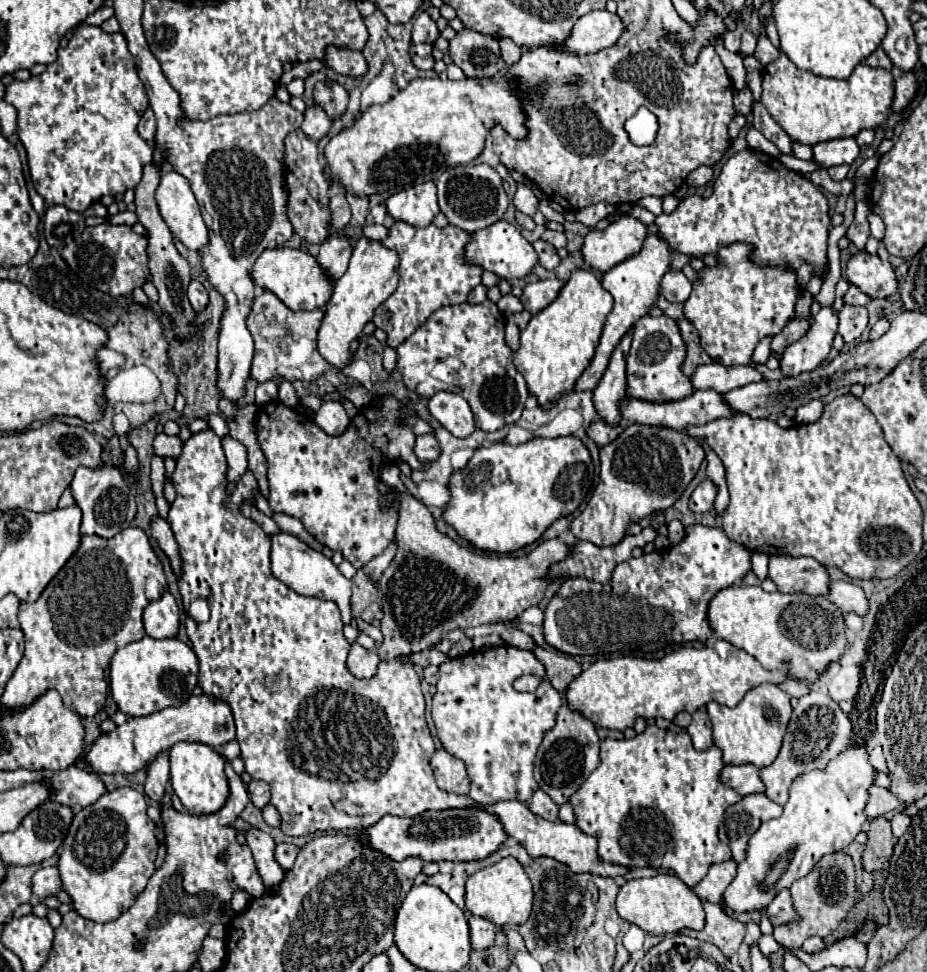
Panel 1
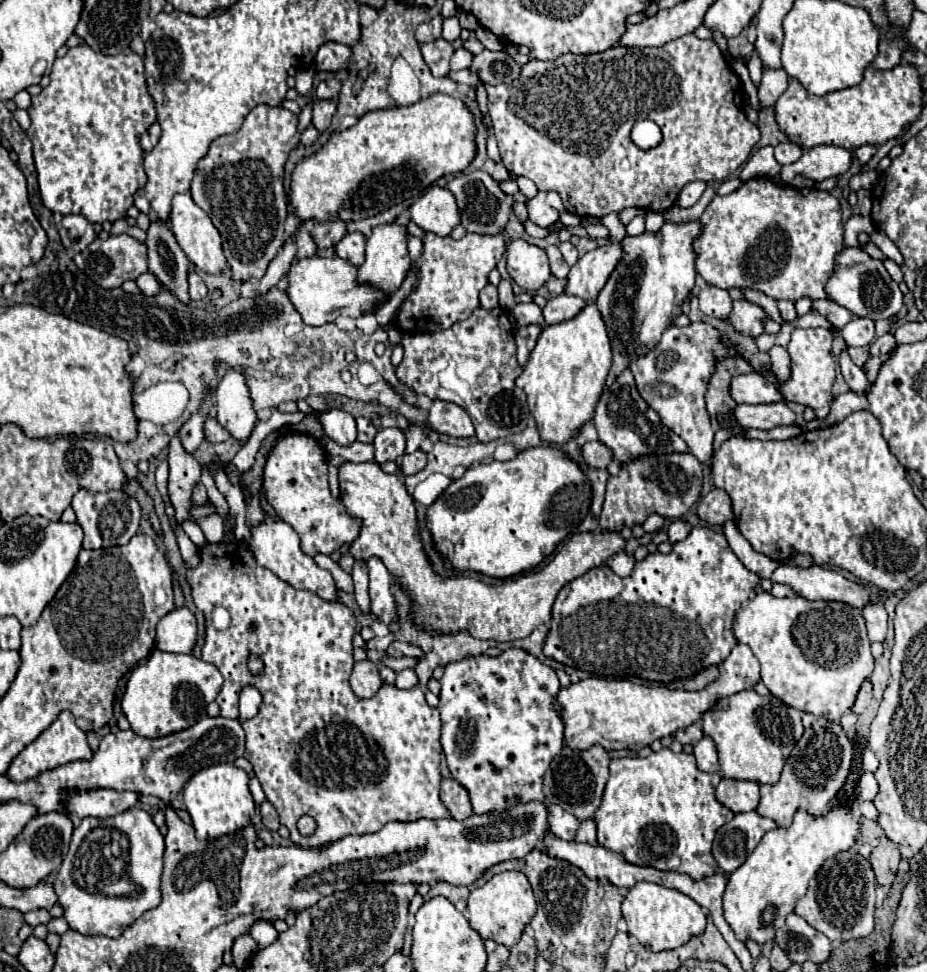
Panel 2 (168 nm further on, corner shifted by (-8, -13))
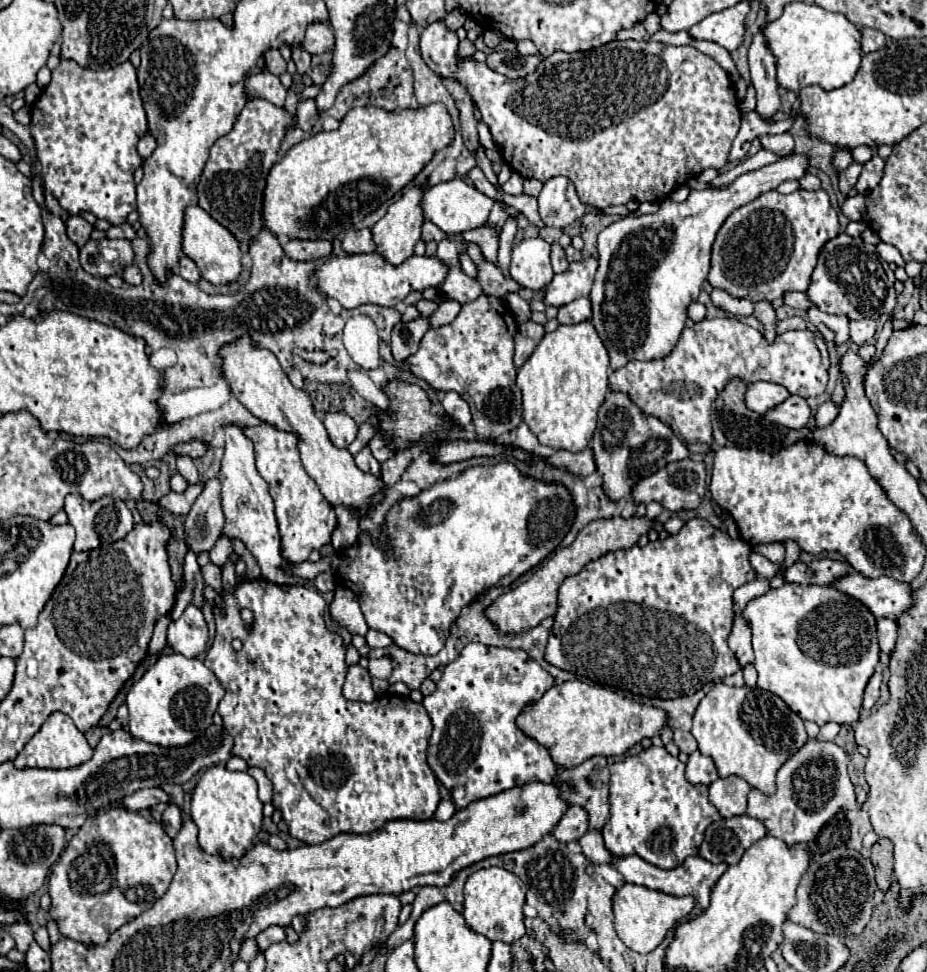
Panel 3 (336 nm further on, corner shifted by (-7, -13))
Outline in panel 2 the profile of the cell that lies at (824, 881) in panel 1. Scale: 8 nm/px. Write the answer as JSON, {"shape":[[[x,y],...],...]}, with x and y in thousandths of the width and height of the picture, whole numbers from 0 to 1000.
{"shape":[[[923,874],[906,877],[880,897],[880,903],[872,909],[872,918],[859,930],[859,940],[863,940],[876,955],[891,961],[900,971],[934,965],[943,955],[943,914],[945,901],[939,887]]]}

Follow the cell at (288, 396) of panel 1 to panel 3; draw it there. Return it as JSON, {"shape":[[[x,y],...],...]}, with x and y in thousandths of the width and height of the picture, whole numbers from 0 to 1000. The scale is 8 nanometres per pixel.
{"shape":[[[353,424],[351,426],[351,432],[348,432],[353,444],[355,444],[355,451],[357,455],[364,459],[364,461],[374,461],[383,451],[385,451],[385,434],[374,428],[372,424]]]}

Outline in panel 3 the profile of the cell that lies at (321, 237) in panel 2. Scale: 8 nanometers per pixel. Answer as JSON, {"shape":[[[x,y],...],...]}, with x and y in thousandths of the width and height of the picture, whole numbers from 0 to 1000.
{"shape":[[[307,247],[305,257],[310,257],[310,263],[318,267],[342,267],[342,265],[357,261],[359,249],[355,247]]]}

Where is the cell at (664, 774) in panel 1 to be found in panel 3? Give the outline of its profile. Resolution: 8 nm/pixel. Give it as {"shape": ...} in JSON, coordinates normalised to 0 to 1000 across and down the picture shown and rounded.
{"shape":[[[702,767],[689,778],[663,784],[657,805],[659,840],[650,850],[653,872],[661,881],[687,879],[700,889],[724,895],[741,881],[752,881],[767,846],[778,844],[776,833],[763,821],[761,807],[745,807],[739,800],[739,786],[717,770]]]}

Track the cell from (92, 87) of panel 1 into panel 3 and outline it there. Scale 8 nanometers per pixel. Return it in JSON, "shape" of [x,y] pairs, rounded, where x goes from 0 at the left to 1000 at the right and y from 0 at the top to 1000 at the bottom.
{"shape":[[[66,60],[66,66],[55,72],[55,86],[44,95],[33,111],[33,140],[40,152],[49,198],[57,200],[66,214],[77,222],[98,218],[118,230],[133,230],[137,220],[148,214],[143,177],[154,169],[154,163],[148,158],[148,144],[156,136],[159,117],[150,99],[148,70],[141,62],[124,70],[98,72],[87,70],[81,62]]]}

